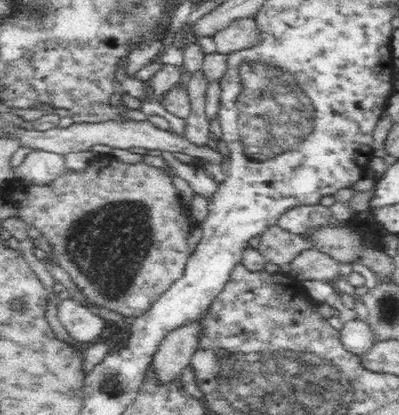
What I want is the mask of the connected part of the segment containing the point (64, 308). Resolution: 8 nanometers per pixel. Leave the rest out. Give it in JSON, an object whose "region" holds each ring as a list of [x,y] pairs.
{"region":[[[74,299],[60,300],[57,315],[69,336],[78,342],[95,342],[107,327],[107,320],[96,310]]]}

